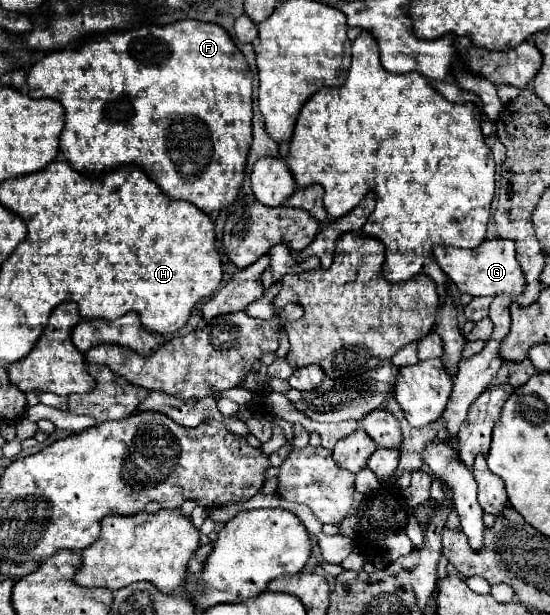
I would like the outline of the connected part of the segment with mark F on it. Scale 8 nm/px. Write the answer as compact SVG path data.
M182 19L182 21L170 23L170 25L162 25L162 27L144 25L144 27L138 27L138 29L124 31L124 35L118 35L118 33L108 35L108 39L102 39L102 41L94 43L92 47L86 47L86 49L66 47L66 49L52 51L42 61L38 61L26 77L28 95L32 99L42 99L42 97L56 99L56 101L62 103L62 107L66 111L66 125L64 125L64 131L60 135L60 153L70 163L70 167L78 173L102 175L102 173L110 173L110 171L116 171L116 169L126 167L126 165L136 165L170 199L188 201L208 215L214 213L214 211L220 211L224 207L230 207L238 199L238 193L240 193L240 187L242 187L242 181L244 181L248 151L250 151L250 145L252 145L252 73L248 69L244 55L232 43L230 35L220 25L202 23L202 21L194 21L194 19Z

